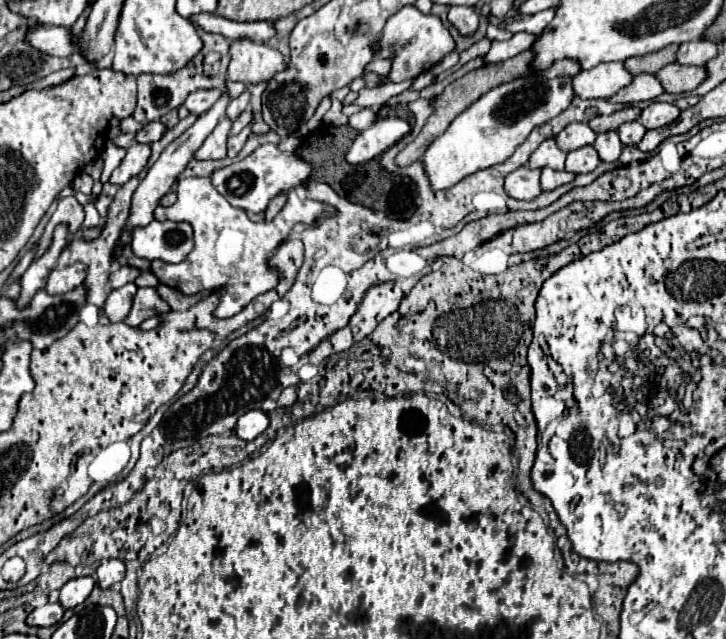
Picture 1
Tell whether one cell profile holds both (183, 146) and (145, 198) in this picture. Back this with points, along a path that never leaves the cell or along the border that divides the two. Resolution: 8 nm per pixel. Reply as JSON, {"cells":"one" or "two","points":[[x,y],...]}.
{"cells":"one","points":[[164,169]]}

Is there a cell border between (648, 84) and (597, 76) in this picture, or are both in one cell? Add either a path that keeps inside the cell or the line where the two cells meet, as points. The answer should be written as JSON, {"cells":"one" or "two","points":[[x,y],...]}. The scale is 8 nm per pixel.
{"cells":"two","points":[[608,100],[610,99],[610,97],[612,97],[612,95],[618,93],[620,89],[627,87],[632,82],[633,76]]}

